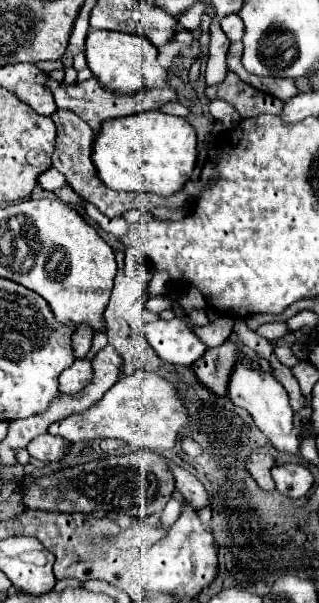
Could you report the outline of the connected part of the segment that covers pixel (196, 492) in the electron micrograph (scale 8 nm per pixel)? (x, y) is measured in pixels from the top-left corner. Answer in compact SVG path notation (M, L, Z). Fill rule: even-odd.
M177 464L171 466L171 472L177 480L177 490L181 492L181 496L185 500L189 500L195 508L209 508L211 506L211 500L209 500L209 494L205 490L205 486L191 472L183 470Z

